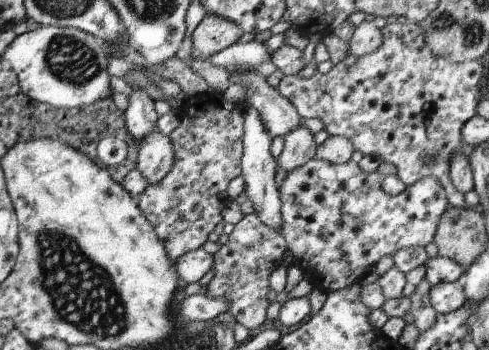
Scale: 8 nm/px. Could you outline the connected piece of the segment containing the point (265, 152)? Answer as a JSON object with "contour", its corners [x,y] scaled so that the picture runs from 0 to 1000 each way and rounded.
{"contour":[[[501,303],[501,437],[493,443],[493,471],[499,474],[497,511],[501,514],[501,551],[507,569],[515,574],[526,620],[532,620],[542,643],[573,660],[579,643],[575,614],[575,563],[562,529],[562,500],[569,466],[554,443],[550,417],[556,391],[542,374],[534,329],[517,303]]]}

